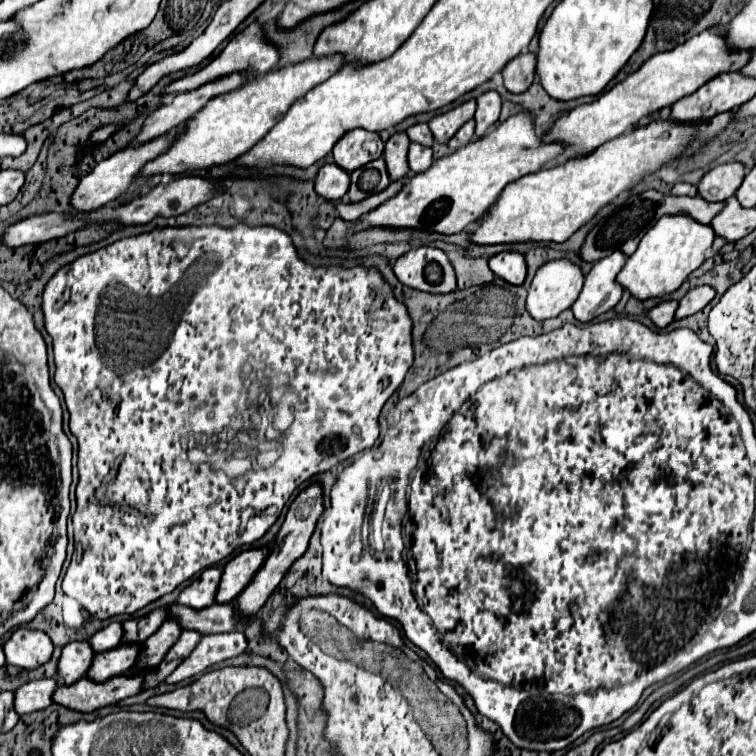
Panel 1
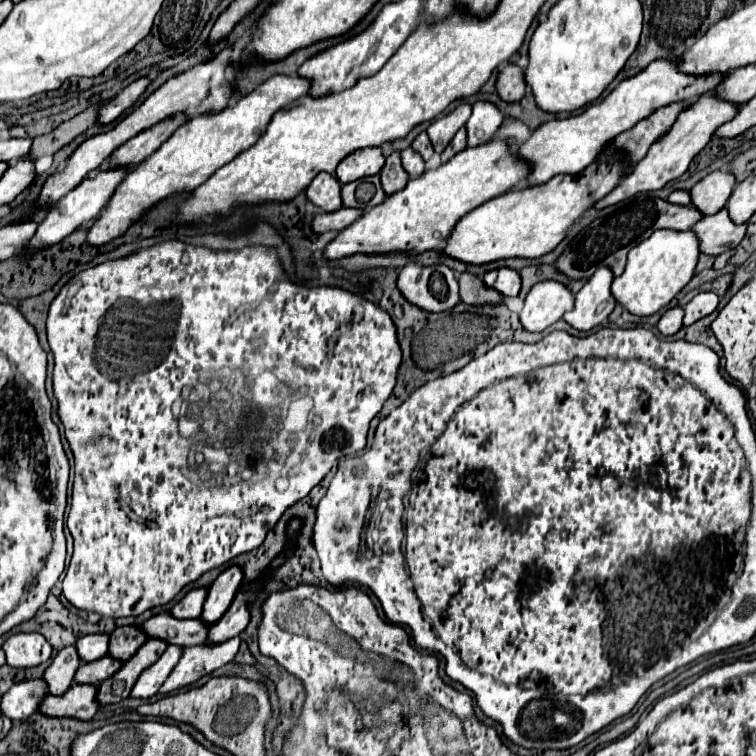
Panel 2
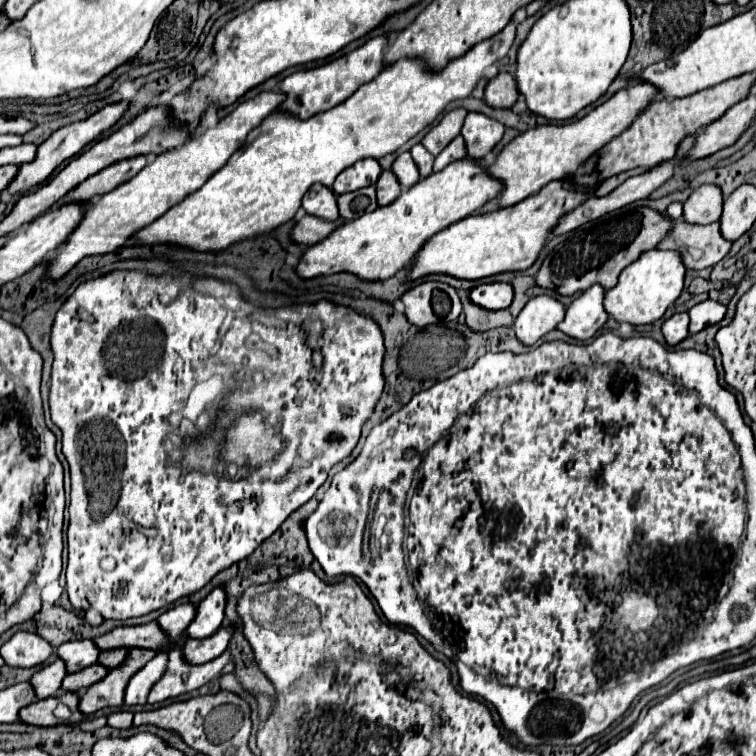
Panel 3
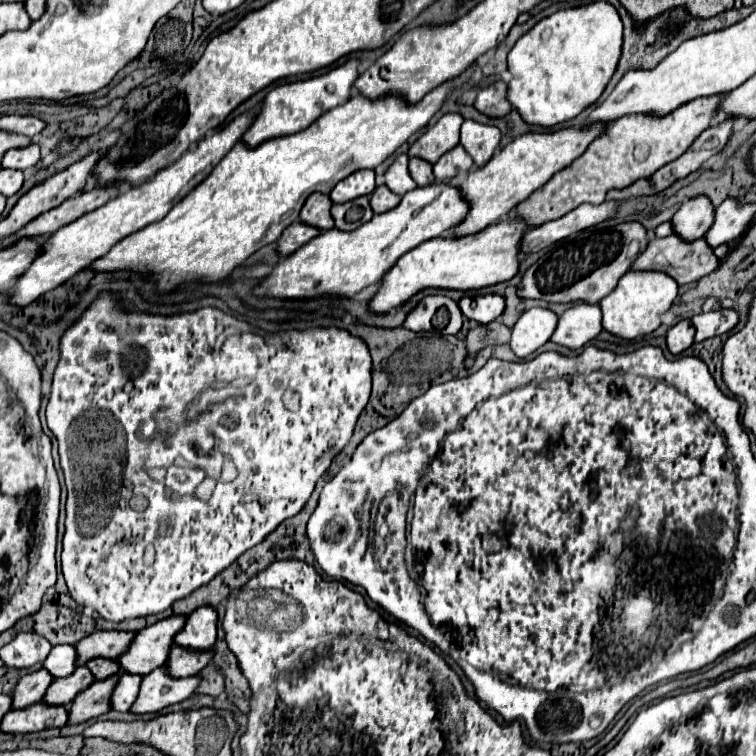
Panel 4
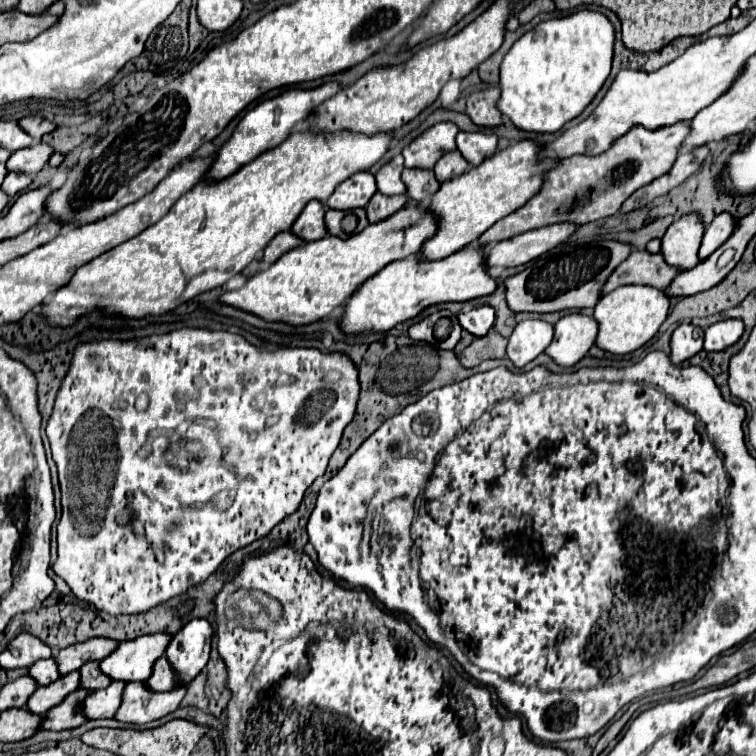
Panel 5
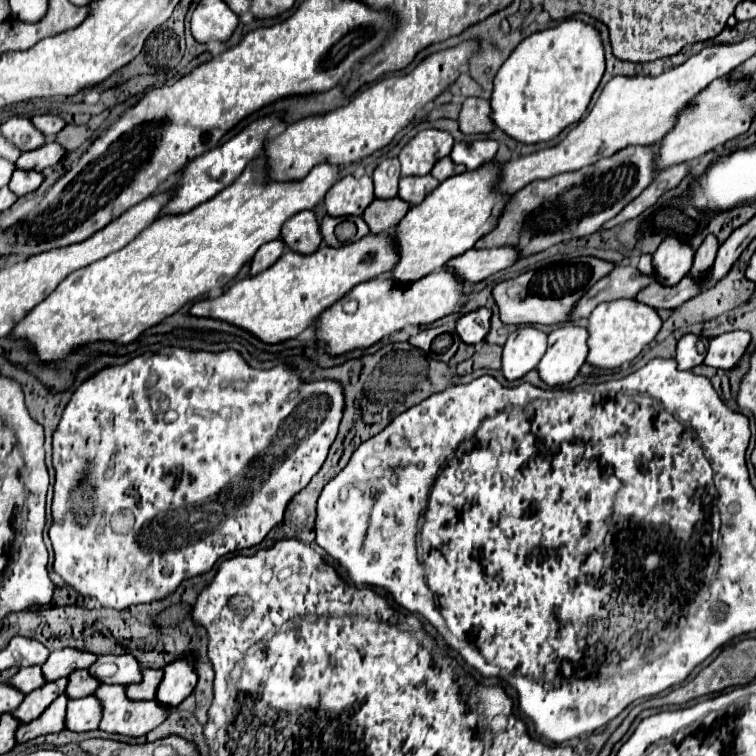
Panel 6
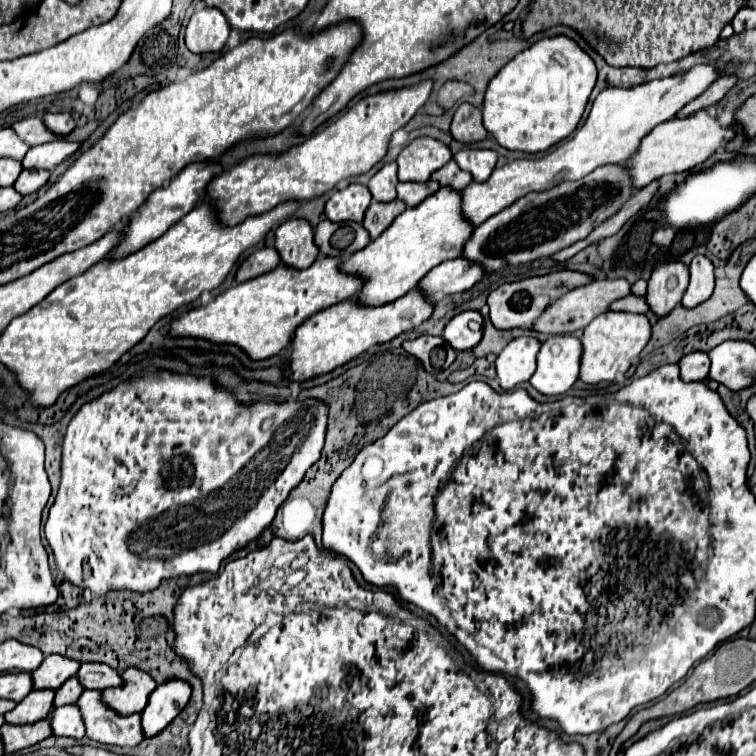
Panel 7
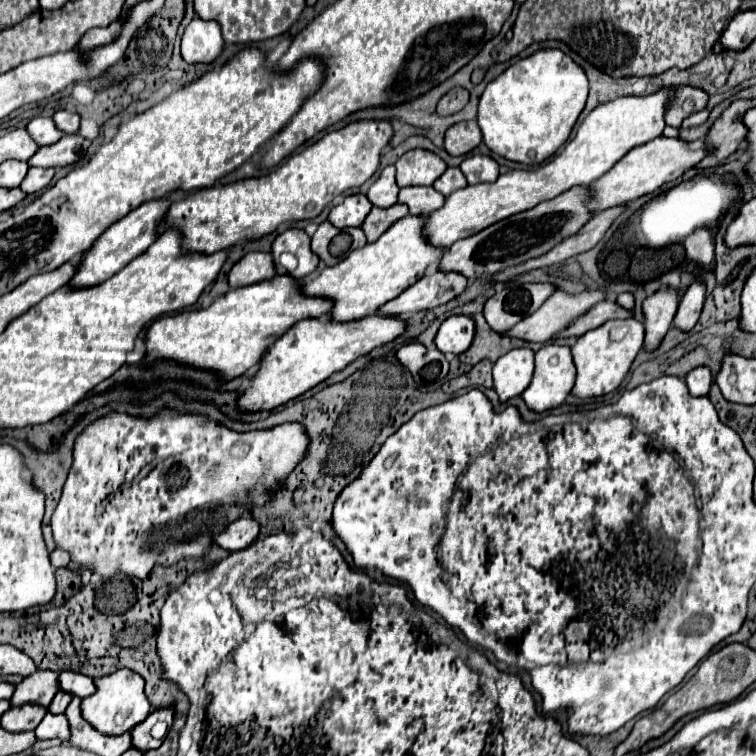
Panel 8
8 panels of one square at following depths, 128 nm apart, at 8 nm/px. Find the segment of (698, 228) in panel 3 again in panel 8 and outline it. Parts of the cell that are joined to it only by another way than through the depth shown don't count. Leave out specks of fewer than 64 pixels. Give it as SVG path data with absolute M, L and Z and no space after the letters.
M558 290L542 304L542 308L512 326L506 334L528 342L548 342L552 336L564 332L576 318L586 314L594 304L606 298L608 294L602 290L584 290L580 294Z

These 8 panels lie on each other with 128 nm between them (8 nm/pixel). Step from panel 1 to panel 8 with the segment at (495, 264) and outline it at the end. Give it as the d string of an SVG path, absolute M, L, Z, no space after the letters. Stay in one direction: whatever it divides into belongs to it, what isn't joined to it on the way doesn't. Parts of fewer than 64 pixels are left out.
M450 316L442 322L436 334L436 348L444 354L462 354L470 348L476 334L476 324L470 316Z

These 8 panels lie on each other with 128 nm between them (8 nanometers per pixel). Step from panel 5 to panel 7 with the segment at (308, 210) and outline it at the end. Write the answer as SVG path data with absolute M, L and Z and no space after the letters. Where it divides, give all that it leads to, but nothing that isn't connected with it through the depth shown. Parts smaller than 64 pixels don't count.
M290 218L276 230L276 250L284 264L308 268L320 254L314 244L314 230L304 218Z

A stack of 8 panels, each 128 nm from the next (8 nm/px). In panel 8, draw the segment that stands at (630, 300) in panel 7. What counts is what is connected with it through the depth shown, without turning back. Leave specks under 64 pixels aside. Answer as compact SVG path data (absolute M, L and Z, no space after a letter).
M604 300L604 302L596 304L596 306L592 306L584 316L580 316L580 320L574 320L574 322L564 330L564 334L560 334L558 338L582 336L584 332L588 332L588 330L592 330L592 328L598 328L598 326L604 324L606 320L612 320L612 318L628 318L628 316L634 316L634 312L622 308L616 300Z

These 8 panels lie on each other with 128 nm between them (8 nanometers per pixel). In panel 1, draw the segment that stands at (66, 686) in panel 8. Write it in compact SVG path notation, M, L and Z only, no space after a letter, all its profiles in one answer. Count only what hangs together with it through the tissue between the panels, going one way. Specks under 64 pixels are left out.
M216 566L206 568L204 572L200 572L200 576L196 580L192 580L190 586L186 586L180 592L178 602L184 606L190 606L190 608L196 608L196 610L206 608L208 604L214 604L220 578L222 578L220 568L216 568Z

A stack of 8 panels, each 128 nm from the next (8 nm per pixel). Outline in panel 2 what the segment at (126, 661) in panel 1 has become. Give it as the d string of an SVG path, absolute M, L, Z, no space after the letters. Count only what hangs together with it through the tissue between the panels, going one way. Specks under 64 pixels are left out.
M104 656L102 660L94 660L94 662L84 662L76 676L74 682L82 682L82 684L102 684L106 678L114 676L120 668L124 666L122 660L116 660L112 656Z

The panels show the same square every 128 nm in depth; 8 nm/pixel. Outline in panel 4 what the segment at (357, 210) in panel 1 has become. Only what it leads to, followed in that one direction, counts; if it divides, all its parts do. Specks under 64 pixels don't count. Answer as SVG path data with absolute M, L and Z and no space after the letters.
M294 222L294 224L290 224L290 226L282 232L282 236L280 236L280 240L278 240L278 252L280 252L282 256L288 256L288 254L296 252L300 246L308 244L308 242L310 242L312 238L316 238L318 234L322 234L320 228L310 226L310 224L304 224L304 222Z

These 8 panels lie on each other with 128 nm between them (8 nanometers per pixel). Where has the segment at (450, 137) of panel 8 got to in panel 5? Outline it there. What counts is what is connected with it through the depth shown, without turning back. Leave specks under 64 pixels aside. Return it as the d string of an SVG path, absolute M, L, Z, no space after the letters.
M492 86L486 90L480 90L476 94L468 96L466 114L478 124L478 126L498 126L502 124L502 112L496 108L500 100L500 88Z

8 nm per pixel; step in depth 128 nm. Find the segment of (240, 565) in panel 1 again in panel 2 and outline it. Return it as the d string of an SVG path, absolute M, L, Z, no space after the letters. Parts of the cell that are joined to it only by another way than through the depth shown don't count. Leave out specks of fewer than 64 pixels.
M238 564L226 568L210 586L208 590L208 598L204 602L204 612L202 612L202 620L206 624L216 624L216 620L220 620L220 616L226 612L226 608L232 604L236 590L240 588L244 580L242 568Z

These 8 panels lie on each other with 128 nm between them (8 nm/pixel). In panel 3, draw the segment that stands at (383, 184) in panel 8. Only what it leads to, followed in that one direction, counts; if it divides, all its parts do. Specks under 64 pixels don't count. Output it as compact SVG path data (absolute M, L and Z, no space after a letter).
M402 152L396 162L392 164L392 170L396 174L396 178L400 180L402 188L410 188L412 184L416 184L420 180L420 172L418 166L414 162L414 158L410 156L410 152Z

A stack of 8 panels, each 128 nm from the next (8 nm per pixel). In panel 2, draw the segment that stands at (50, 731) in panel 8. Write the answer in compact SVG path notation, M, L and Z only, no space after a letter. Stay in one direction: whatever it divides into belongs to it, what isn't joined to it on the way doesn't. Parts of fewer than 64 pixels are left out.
M176 644L168 646L166 652L150 668L146 668L140 674L140 678L134 684L130 696L132 698L150 698L150 696L154 696L160 690L160 686L164 684L164 680L168 678L168 674L178 664L178 660L182 658L182 650L184 648L182 646L176 646Z

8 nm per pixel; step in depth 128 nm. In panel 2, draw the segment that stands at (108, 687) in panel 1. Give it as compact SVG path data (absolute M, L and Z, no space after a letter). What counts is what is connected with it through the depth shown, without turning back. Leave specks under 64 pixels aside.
M72 684L62 696L46 696L40 712L46 716L72 716L80 720L90 720L100 708L96 686L92 684Z

